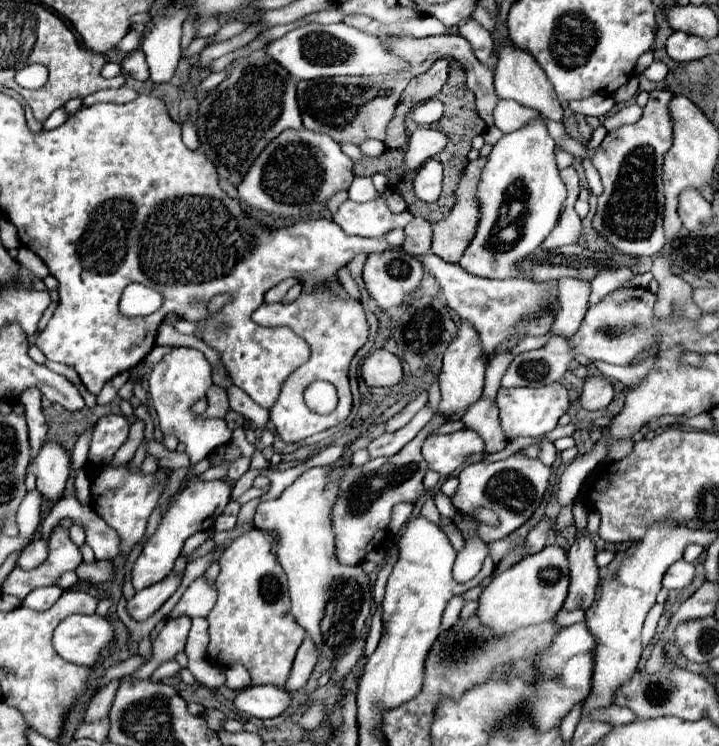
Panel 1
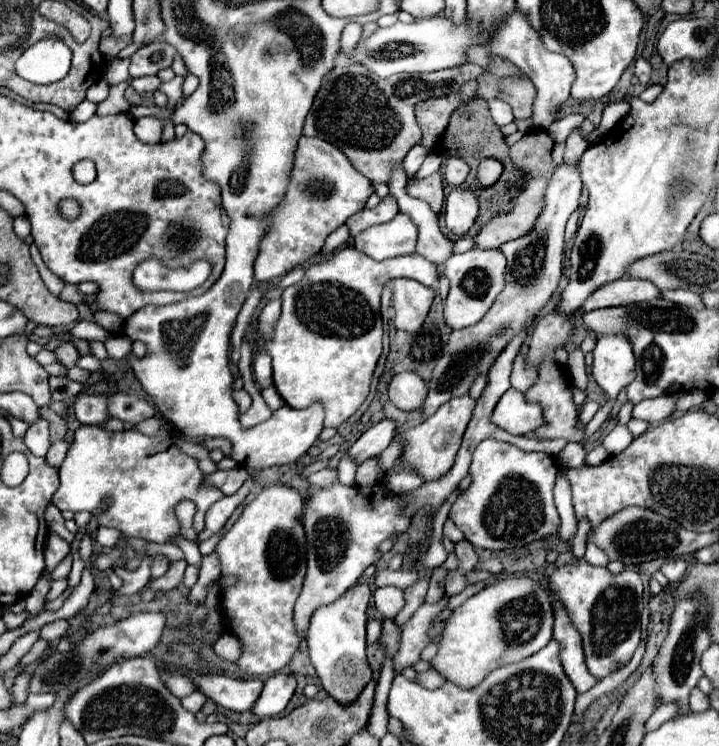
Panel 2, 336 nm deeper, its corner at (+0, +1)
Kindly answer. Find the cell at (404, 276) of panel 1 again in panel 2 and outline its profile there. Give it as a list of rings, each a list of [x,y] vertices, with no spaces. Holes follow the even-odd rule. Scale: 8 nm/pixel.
[[[393,279],[393,307],[395,307],[395,327],[415,333],[433,303],[435,291],[413,279]]]

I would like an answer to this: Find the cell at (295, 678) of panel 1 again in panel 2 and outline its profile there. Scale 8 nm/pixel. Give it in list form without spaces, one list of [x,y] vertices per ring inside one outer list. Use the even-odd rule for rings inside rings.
[[[287,673],[271,675],[263,685],[263,691],[253,707],[253,713],[259,717],[279,715],[287,707],[289,699],[293,697],[295,687],[297,687],[297,681],[293,675],[287,675]]]

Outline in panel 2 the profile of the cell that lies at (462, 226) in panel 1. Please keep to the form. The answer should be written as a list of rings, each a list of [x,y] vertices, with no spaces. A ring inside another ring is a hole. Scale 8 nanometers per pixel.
[[[529,131],[529,133],[525,133],[515,145],[509,147],[509,157],[511,157],[511,161],[515,163],[515,167],[517,167],[519,171],[523,171],[523,175],[525,175],[525,185],[519,189],[519,193],[517,193],[517,195],[513,197],[513,201],[509,203],[509,211],[495,215],[495,219],[491,219],[491,221],[473,237],[477,249],[501,247],[503,243],[525,235],[525,233],[533,227],[533,223],[535,223],[535,219],[537,219],[537,215],[539,215],[541,203],[543,203],[545,187],[547,187],[547,183],[549,183],[549,179],[551,179],[551,175],[553,175],[553,171],[555,171],[555,165],[553,165],[553,161],[551,161],[551,149],[553,149],[553,145],[555,145],[555,143],[553,143],[551,137],[547,135],[547,131]]]

